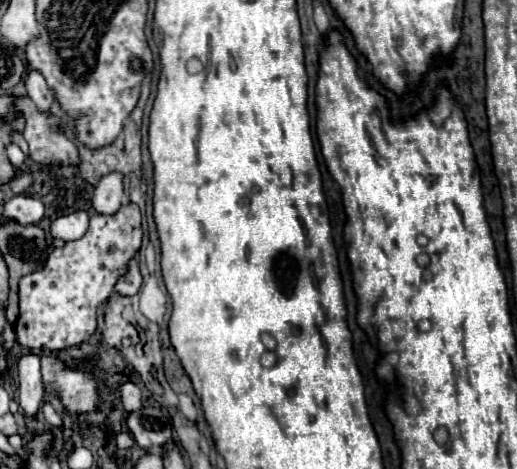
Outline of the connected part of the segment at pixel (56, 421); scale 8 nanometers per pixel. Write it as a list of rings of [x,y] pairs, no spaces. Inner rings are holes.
[[[46,401],[42,406],[42,412],[45,420],[53,427],[62,427],[62,417],[55,411],[53,406]]]

